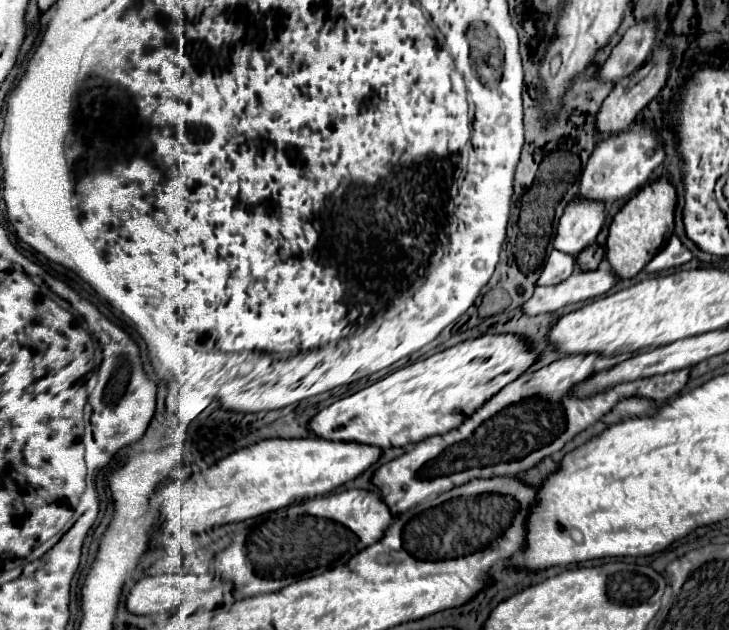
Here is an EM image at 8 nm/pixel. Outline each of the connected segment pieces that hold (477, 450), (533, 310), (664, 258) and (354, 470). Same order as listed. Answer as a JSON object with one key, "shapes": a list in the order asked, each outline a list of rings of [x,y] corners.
{"shapes":[[[[578,353],[558,359],[534,373],[526,373],[504,387],[498,395],[494,395],[490,403],[484,403],[460,427],[442,435],[428,437],[412,445],[402,457],[378,467],[372,481],[380,489],[380,495],[390,507],[392,515],[398,515],[422,503],[424,499],[450,491],[452,487],[458,487],[474,477],[488,479],[496,475],[518,475],[538,465],[544,457],[560,451],[578,433],[596,425],[626,395],[648,395],[650,399],[664,403],[670,397],[678,395],[688,383],[690,369],[682,369],[680,373],[666,373],[662,377],[618,383],[584,399],[572,397],[572,389],[576,385],[600,371],[612,369],[632,355],[636,353],[622,353],[612,357]]],[[[604,261],[596,271],[576,271],[570,275],[570,279],[550,285],[550,287],[536,287],[536,293],[530,301],[522,305],[524,313],[528,315],[540,315],[556,311],[570,303],[580,303],[592,297],[606,295],[620,277],[612,271],[610,263]]],[[[672,235],[670,241],[666,243],[666,247],[652,257],[652,261],[644,267],[646,273],[658,273],[658,271],[666,271],[670,267],[678,267],[684,265],[692,259],[692,253],[682,245],[682,241],[678,239],[678,235]]],[[[264,439],[232,455],[220,459],[214,467],[202,471],[200,475],[192,475],[184,483],[168,483],[166,489],[160,489],[162,509],[164,509],[164,529],[176,533],[178,529],[188,529],[192,533],[202,533],[216,525],[236,523],[250,517],[258,517],[306,499],[314,499],[330,493],[334,487],[342,487],[344,483],[356,479],[366,469],[370,469],[382,457],[382,449],[364,443],[346,443],[346,441],[326,441],[326,439]]]]}

